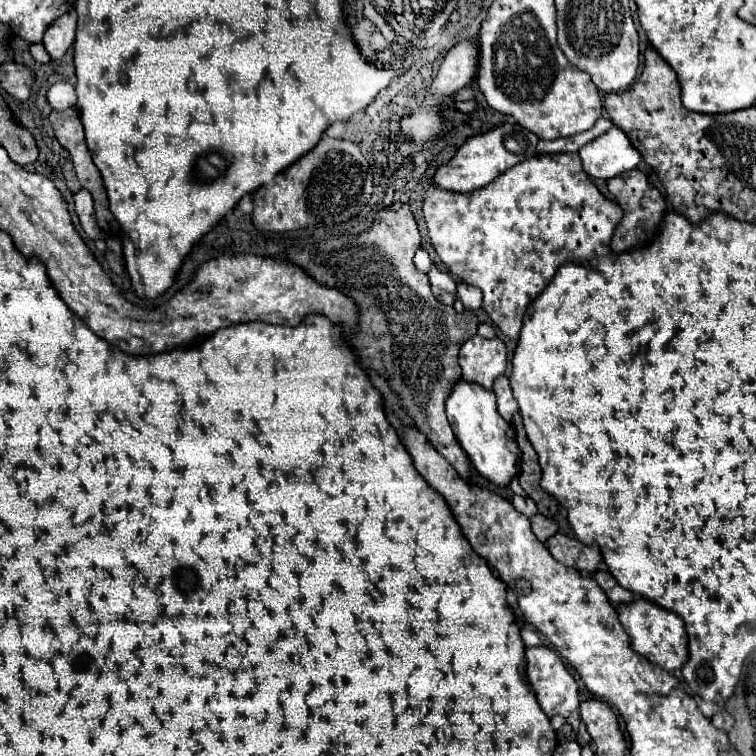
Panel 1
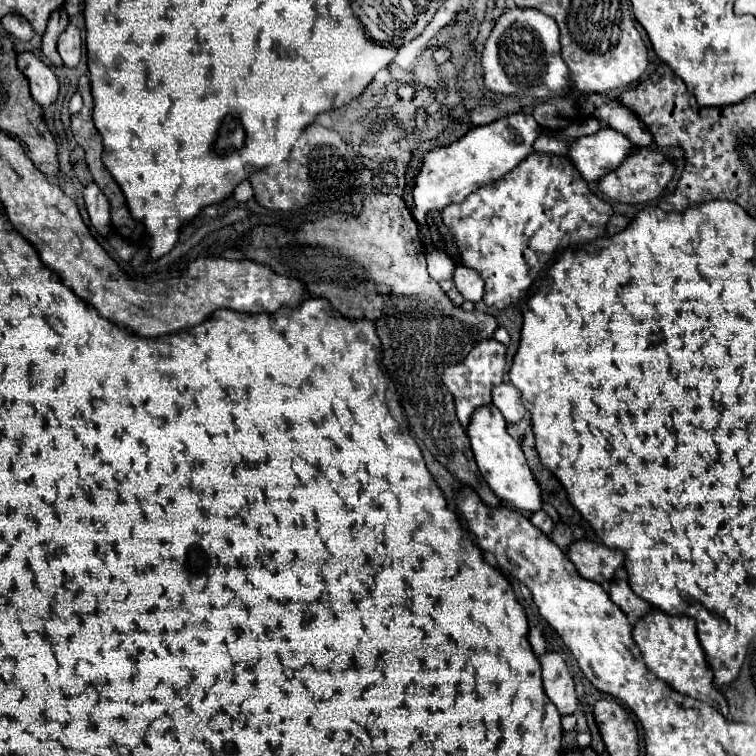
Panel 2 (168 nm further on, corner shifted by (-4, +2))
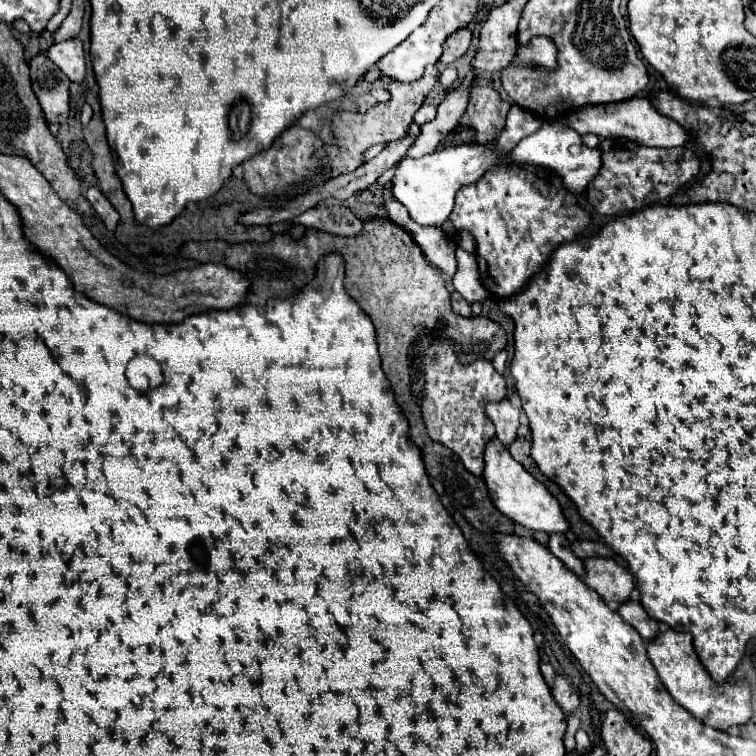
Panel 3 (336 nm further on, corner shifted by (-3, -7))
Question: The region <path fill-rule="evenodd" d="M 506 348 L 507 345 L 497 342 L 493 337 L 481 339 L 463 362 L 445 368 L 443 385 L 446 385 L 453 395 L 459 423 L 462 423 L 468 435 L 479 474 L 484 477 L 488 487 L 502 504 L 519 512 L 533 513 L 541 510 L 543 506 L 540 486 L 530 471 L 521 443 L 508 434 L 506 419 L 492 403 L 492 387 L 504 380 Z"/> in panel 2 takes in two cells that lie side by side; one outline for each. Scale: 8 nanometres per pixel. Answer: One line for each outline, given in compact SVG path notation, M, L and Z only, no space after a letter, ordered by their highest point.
M481 339L474 345L463 362L450 365L443 373L443 385L446 385L453 395L455 412L462 427L469 427L470 415L478 407L489 407L492 403L491 390L493 386L503 383L506 368L507 345L492 339Z
M490 403L489 407L478 407L473 415L470 415L469 427L465 428L465 433L468 435L479 474L484 477L488 487L502 504L519 512L537 512L543 506L540 486L530 471L521 443L506 431L507 424L499 408Z

